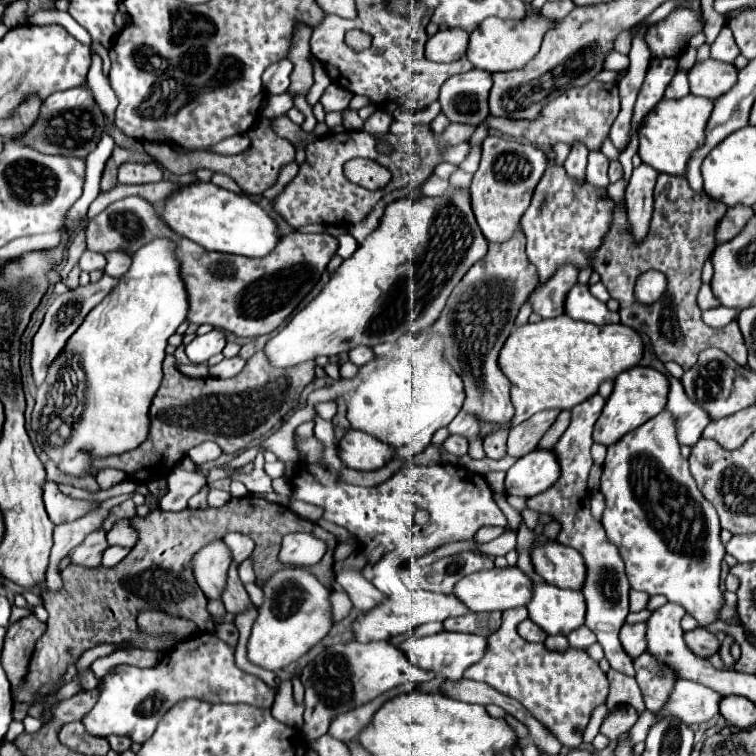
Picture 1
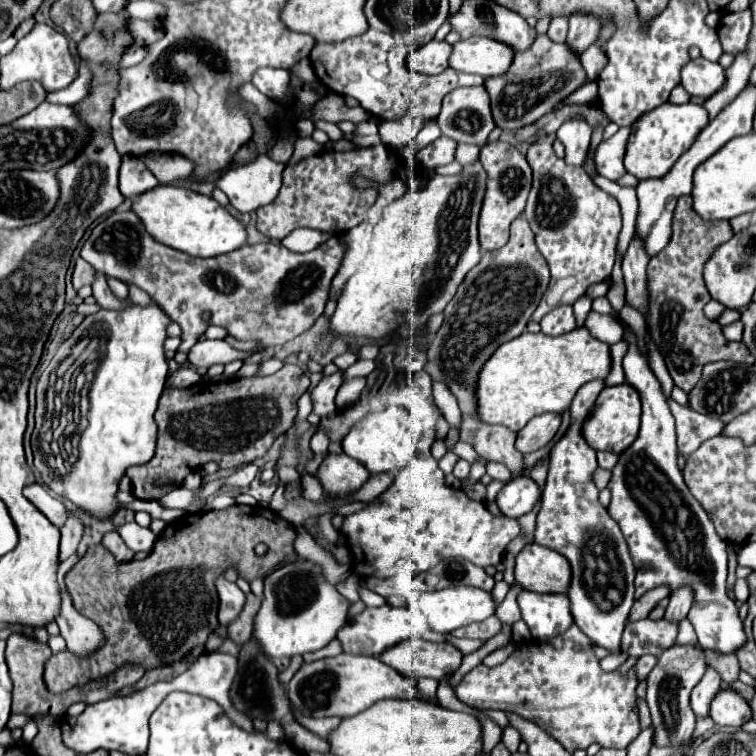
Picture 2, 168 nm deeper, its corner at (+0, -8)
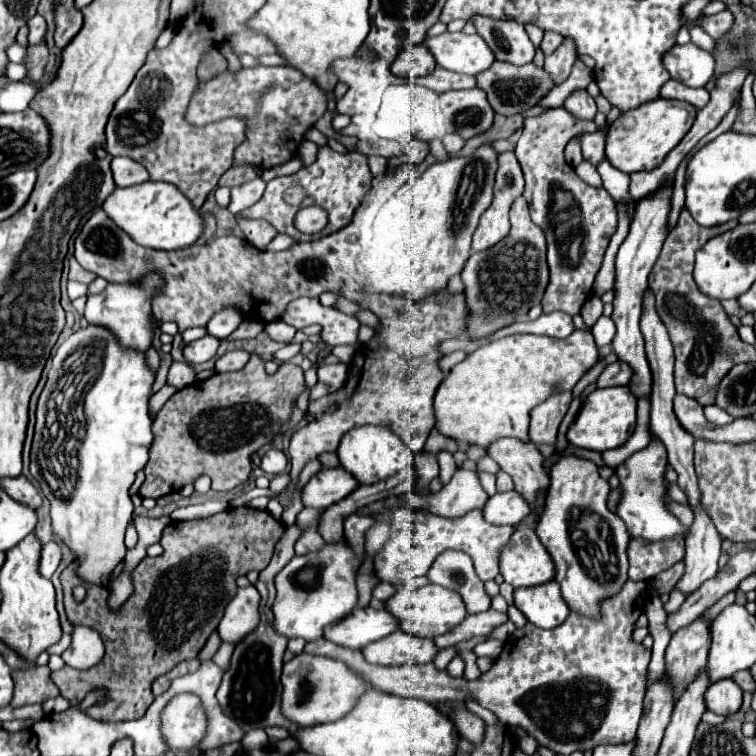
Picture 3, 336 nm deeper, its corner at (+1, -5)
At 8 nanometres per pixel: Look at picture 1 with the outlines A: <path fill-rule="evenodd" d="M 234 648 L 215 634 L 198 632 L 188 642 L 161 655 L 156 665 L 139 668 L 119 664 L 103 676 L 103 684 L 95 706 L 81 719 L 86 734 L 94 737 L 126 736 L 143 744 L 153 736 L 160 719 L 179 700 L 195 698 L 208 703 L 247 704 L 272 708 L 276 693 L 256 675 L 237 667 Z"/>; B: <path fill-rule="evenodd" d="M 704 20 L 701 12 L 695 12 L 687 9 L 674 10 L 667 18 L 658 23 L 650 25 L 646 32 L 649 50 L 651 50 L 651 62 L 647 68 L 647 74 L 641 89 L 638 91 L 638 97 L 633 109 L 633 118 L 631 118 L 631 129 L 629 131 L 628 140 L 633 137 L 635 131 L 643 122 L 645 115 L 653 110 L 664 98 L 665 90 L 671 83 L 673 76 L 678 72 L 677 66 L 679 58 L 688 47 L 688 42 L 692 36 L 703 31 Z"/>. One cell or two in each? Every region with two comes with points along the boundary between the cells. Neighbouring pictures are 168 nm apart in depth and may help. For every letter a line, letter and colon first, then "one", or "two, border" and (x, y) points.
A: one
B: one

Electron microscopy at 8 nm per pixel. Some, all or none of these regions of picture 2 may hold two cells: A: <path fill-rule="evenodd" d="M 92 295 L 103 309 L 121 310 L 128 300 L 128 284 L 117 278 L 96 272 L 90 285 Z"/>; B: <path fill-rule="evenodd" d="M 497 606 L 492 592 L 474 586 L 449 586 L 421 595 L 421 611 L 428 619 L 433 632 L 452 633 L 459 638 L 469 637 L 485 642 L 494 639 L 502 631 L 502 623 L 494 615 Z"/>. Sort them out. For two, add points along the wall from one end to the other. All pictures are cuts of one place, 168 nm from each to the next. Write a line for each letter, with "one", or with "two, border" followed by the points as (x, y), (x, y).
A: two, border (108, 277), (106, 279), (108, 288), (119, 299), (126, 301)
B: two, border (493, 614), (483, 620), (472, 622), (451, 632)

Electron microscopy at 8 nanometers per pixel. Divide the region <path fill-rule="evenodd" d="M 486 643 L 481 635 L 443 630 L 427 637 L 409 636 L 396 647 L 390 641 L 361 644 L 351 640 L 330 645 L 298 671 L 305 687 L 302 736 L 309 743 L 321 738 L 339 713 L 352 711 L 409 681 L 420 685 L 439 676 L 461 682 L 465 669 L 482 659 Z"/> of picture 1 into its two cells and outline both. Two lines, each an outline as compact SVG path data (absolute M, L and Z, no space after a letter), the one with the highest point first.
M443 630L427 637L409 636L398 647L405 653L406 658L409 658L410 663L413 663L413 666L430 671L444 680L457 683L461 682L465 669L482 659L486 643L487 638L481 635Z
M351 640L332 644L298 672L305 687L302 736L309 743L328 734L329 724L339 713L352 711L409 681L420 685L435 678L430 671L413 666L405 653L390 641L361 644Z

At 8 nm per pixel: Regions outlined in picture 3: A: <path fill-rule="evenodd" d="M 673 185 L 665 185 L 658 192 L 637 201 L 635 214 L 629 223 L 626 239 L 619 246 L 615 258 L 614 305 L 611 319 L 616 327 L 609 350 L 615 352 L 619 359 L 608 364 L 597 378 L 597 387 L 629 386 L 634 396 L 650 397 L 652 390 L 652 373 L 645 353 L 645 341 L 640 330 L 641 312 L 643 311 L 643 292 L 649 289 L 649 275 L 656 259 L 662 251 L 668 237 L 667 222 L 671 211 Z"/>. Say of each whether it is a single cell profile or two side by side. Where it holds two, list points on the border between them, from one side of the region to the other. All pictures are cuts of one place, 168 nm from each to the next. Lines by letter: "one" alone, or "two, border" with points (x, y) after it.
A: two, border (619, 359), (626, 362), (632, 370), (629, 385)

